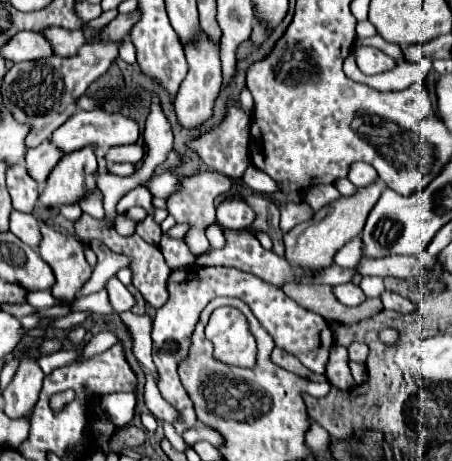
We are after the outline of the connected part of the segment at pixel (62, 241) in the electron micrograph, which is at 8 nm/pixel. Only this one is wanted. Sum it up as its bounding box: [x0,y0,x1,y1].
[37,224,93,306]

